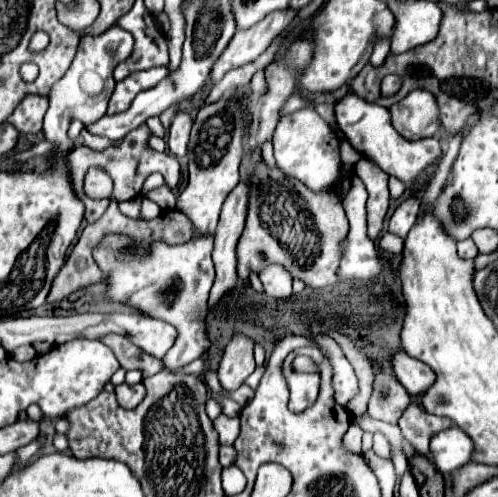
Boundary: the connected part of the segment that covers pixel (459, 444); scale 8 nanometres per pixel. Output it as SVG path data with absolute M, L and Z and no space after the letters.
M458 426L446 428L442 432L436 432L430 440L430 454L434 464L442 474L454 472L464 462L470 462L472 454L472 440L466 432L462 432Z

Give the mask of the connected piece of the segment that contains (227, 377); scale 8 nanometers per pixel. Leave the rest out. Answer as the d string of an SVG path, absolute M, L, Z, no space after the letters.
M236 334L226 346L218 368L218 380L226 392L234 392L254 372L254 342L248 336Z

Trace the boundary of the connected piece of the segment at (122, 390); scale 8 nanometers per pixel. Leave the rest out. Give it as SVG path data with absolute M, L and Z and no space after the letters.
M142 382L134 386L128 386L128 384L116 386L116 398L122 408L136 408L144 400L144 396L146 396L146 388Z

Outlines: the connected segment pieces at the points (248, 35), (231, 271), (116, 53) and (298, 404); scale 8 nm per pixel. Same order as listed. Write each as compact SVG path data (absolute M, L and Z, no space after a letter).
M272 12L258 24L254 24L248 30L238 30L230 44L224 48L220 58L216 60L208 84L214 86L218 84L226 72L240 68L252 60L256 60L268 46L270 42L290 24L290 20L296 16L296 12Z
M240 180L238 186L228 194L224 206L222 206L222 214L220 214L220 222L216 228L216 240L214 240L214 252L212 252L212 260L216 266L216 280L214 286L210 290L210 300L208 304L216 304L216 300L220 300L220 296L226 290L232 290L232 286L238 280L236 274L236 266L238 266L238 256L236 256L236 244L244 232L246 226L246 216L248 216L248 202L250 202L250 188L248 188L248 180Z
M112 26L104 34L94 36L94 38L88 36L80 42L80 52L76 54L72 66L54 84L54 88L50 92L50 108L44 118L44 138L58 146L54 152L68 154L72 150L72 144L66 136L66 130L68 130L72 118L88 124L88 122L96 122L98 118L102 118L106 114L108 100L110 100L110 94L116 84L112 78L112 70L114 70L116 62L122 62L132 54L132 48L134 48L132 34L120 26Z
M306 346L306 348L296 348L292 350L284 364L282 364L282 374L288 382L288 388L290 388L290 402L288 402L288 408L292 412L302 412L304 408L312 406L316 396L318 396L318 388L320 388L320 374L314 372L314 374L294 374L292 372L292 360L296 356L310 356L316 364L322 364L324 356L318 348L312 348L312 346Z

